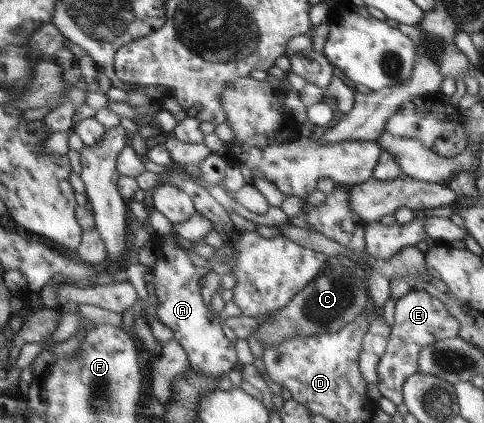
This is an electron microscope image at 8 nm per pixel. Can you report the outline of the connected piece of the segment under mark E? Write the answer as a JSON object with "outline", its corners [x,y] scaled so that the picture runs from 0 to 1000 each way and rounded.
{"outline":[[[851,683],[818,712],[814,757],[795,835],[783,846],[779,863],[783,891],[777,908],[793,939],[812,953],[831,953],[835,901],[864,877],[862,849],[870,823],[948,794],[950,764],[924,735],[909,707],[866,683]]]}

